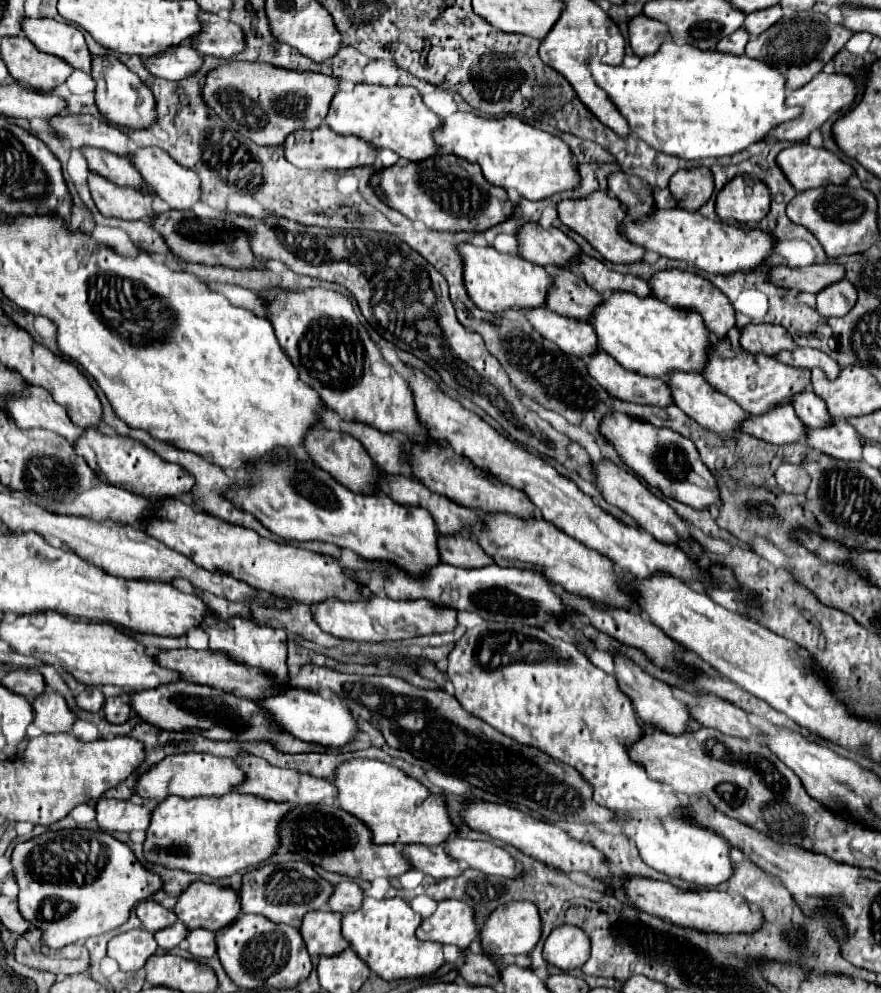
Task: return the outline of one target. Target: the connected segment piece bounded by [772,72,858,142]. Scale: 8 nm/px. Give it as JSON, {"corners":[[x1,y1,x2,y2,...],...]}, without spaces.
{"corners":[[818,72,814,76,814,80,810,80,804,88,800,90,792,90,788,94,786,104,788,106,802,106,802,114,796,120,790,120,788,124,782,124,780,128,776,128,776,132,772,132,772,136,776,136,778,140,792,140,792,142,800,142,804,138,808,138,808,134,816,128,820,128,832,114,850,108,854,104,858,96,858,86,854,82,854,76,844,74,844,72]]}

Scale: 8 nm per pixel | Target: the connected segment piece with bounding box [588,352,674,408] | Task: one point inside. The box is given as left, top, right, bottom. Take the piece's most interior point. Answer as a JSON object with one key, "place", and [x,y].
{"place":[625,385]}

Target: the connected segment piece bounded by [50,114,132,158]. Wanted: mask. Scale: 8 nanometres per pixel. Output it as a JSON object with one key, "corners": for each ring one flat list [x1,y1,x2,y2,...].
{"corners":[[62,116,60,120,50,120,50,126,66,136,74,150,82,146,94,146,110,150,118,156,130,156,132,150,128,148,128,136,112,124,106,124,94,116]]}

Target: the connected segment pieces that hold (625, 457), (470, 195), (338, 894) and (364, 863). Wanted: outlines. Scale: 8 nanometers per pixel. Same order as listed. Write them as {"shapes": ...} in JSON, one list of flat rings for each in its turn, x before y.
{"shapes":[[[608,412,600,422,598,430,602,438,614,446,620,460,628,468,632,468,636,476,646,480,648,486,658,488,664,496,692,508,708,508,710,504,720,504,714,474,702,464,692,440,680,436,670,428,656,428,644,420,626,416,622,412]],[[452,154,424,160,420,164,400,160,396,166,376,174,372,184,378,184,378,194,390,208,436,232,484,232,510,220,516,210,516,202,508,200,504,188,492,186,484,180,478,164,460,160]],[[348,880,348,882,336,884,336,892,334,892,328,908,332,912,348,914,348,912,356,912,362,906,362,900,364,900,364,890,358,888,356,882]],[[338,804,294,806,294,810,284,818,284,824,280,824,280,836,282,836,282,848,300,854,304,860,312,862,314,866,350,878,362,878,372,882,378,876,394,878,412,868,398,846,374,844,370,828,356,816,350,816,348,820,348,812,342,810]]]}

